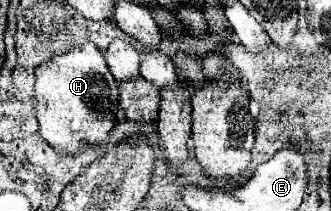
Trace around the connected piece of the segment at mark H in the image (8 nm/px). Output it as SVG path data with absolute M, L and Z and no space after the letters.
M84 43L82 47L74 47L64 55L56 55L50 61L42 63L36 69L36 115L40 123L40 135L54 147L60 155L76 155L82 149L88 149L92 143L106 143L110 131L116 127L118 119L118 83L110 75L104 55L92 45Z

